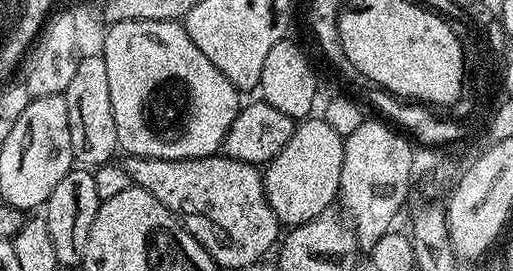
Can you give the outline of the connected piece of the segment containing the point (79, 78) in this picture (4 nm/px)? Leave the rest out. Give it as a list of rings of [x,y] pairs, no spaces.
[[[104,55],[82,56],[75,66],[71,86],[63,93],[67,102],[67,122],[71,126],[71,150],[78,165],[90,170],[108,164],[118,155],[115,110],[111,110],[111,89]]]

